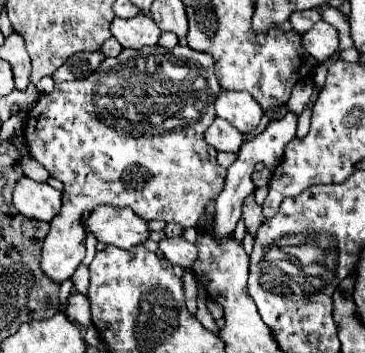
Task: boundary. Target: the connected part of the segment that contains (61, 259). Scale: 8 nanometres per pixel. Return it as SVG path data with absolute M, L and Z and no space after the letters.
M159 45L123 49L117 57L105 59L87 79L57 83L51 93L37 99L25 123L25 139L31 155L51 173L51 177L65 185L61 211L51 221L51 229L41 249L41 271L53 283L71 279L85 257L85 231L81 229L85 211L89 213L97 205L131 207L135 215L145 221L161 219L165 223L195 227L205 213L207 201L219 195L227 169L217 163L217 151L209 149L203 139L205 129L215 119L213 101L221 91L213 73L213 63L211 55L181 45L171 51L165 51Z

